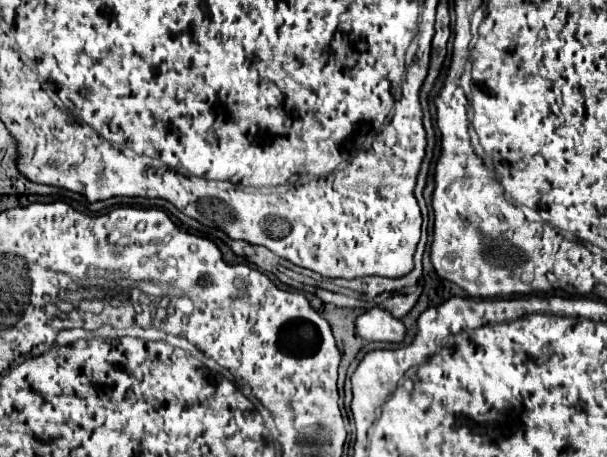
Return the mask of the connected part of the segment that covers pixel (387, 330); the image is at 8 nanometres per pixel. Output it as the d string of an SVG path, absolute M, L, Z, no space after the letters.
M371 308L357 318L357 334L367 342L389 342L399 344L405 340L407 328L403 320L391 316L383 308Z

